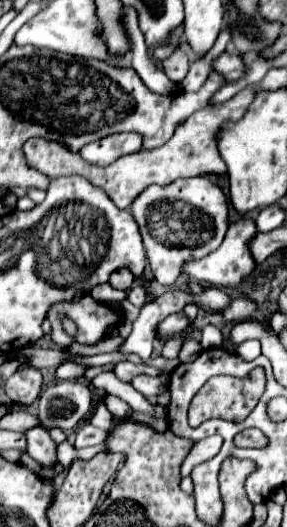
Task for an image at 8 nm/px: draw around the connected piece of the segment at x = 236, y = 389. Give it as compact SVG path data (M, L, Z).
M255 369L247 379L235 379L235 377L213 377L209 379L201 391L193 397L191 401L191 409L189 409L189 425L197 427L207 419L219 417L225 421L233 421L239 423L243 421L253 407L257 405L261 393L265 389L265 377L263 377L263 369Z

